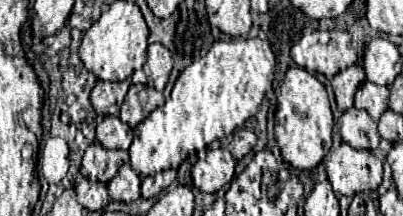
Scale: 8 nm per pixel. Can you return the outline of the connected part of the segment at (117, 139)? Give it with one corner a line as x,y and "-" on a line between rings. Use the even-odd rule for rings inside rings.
104,117
96,127
96,139
104,149
128,149
132,135
132,129
118,117

